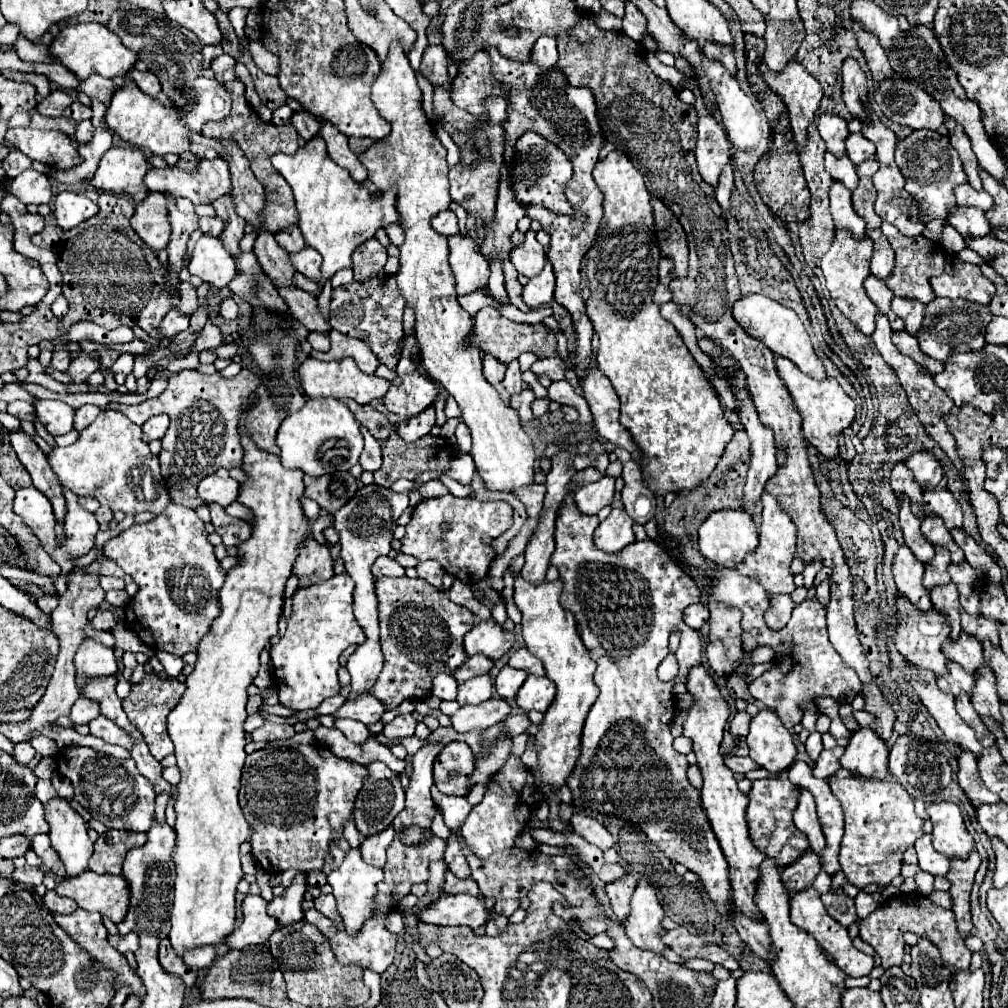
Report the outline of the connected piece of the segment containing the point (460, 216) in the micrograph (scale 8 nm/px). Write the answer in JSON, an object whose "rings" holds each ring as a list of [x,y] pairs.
{"rings":[[[452,201],[452,203],[450,204],[449,209],[454,211],[454,213],[457,216],[460,234],[467,235],[468,234],[468,228],[466,226],[467,213],[465,209],[454,201]]]}

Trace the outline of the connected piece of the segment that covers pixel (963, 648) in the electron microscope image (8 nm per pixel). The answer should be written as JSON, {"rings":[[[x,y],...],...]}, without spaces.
{"rings":[[[960,633],[958,641],[944,643],[944,655],[948,661],[962,665],[962,669],[968,671],[970,675],[976,675],[976,671],[988,663],[982,655],[980,641],[966,633]]]}

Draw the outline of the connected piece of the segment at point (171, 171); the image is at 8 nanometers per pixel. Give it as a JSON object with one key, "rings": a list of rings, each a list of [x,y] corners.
{"rings":[[[222,157],[212,161],[202,159],[196,173],[178,171],[178,167],[152,169],[144,177],[144,185],[150,191],[170,193],[174,197],[186,197],[192,203],[212,203],[214,199],[232,191],[228,163]]]}

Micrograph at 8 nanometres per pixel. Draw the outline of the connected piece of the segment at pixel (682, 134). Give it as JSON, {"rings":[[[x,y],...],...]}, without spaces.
{"rings":[[[580,11],[580,23],[576,23],[570,35],[563,35],[558,39],[557,47],[557,66],[566,75],[568,83],[574,87],[588,87],[594,93],[604,139],[614,143],[616,149],[634,163],[634,167],[644,175],[648,193],[662,199],[662,203],[674,211],[686,231],[690,247],[690,269],[686,277],[678,277],[670,283],[672,301],[678,305],[690,305],[690,321],[698,329],[702,329],[706,337],[718,341],[724,349],[728,349],[732,357],[740,361],[742,371],[748,377],[748,389],[752,393],[752,401],[756,405],[760,421],[768,429],[772,429],[776,447],[784,451],[786,457],[784,465],[778,467],[778,473],[766,483],[764,491],[776,497],[782,511],[790,515],[792,523],[796,525],[797,546],[794,558],[804,559],[804,563],[808,563],[814,557],[820,557],[822,563],[832,569],[832,595],[828,603],[830,643],[844,659],[844,663],[858,673],[864,685],[864,709],[876,715],[872,727],[884,741],[888,741],[892,735],[896,713],[884,701],[884,695],[874,683],[868,669],[868,659],[858,641],[852,607],[850,569],[846,565],[832,525],[820,511],[820,493],[806,459],[806,441],[802,437],[800,415],[776,373],[772,351],[768,351],[768,347],[764,347],[764,343],[760,343],[758,339],[744,333],[732,317],[732,305],[740,297],[740,287],[734,273],[724,215],[720,211],[720,205],[716,203],[714,189],[704,183],[696,167],[696,111],[692,105],[684,103],[678,97],[668,81],[662,81],[652,73],[652,69],[644,61],[644,55],[640,55],[648,53],[642,43],[628,39],[628,35],[624,35],[622,31],[598,29],[592,21],[592,13],[588,15],[588,11]]]}

